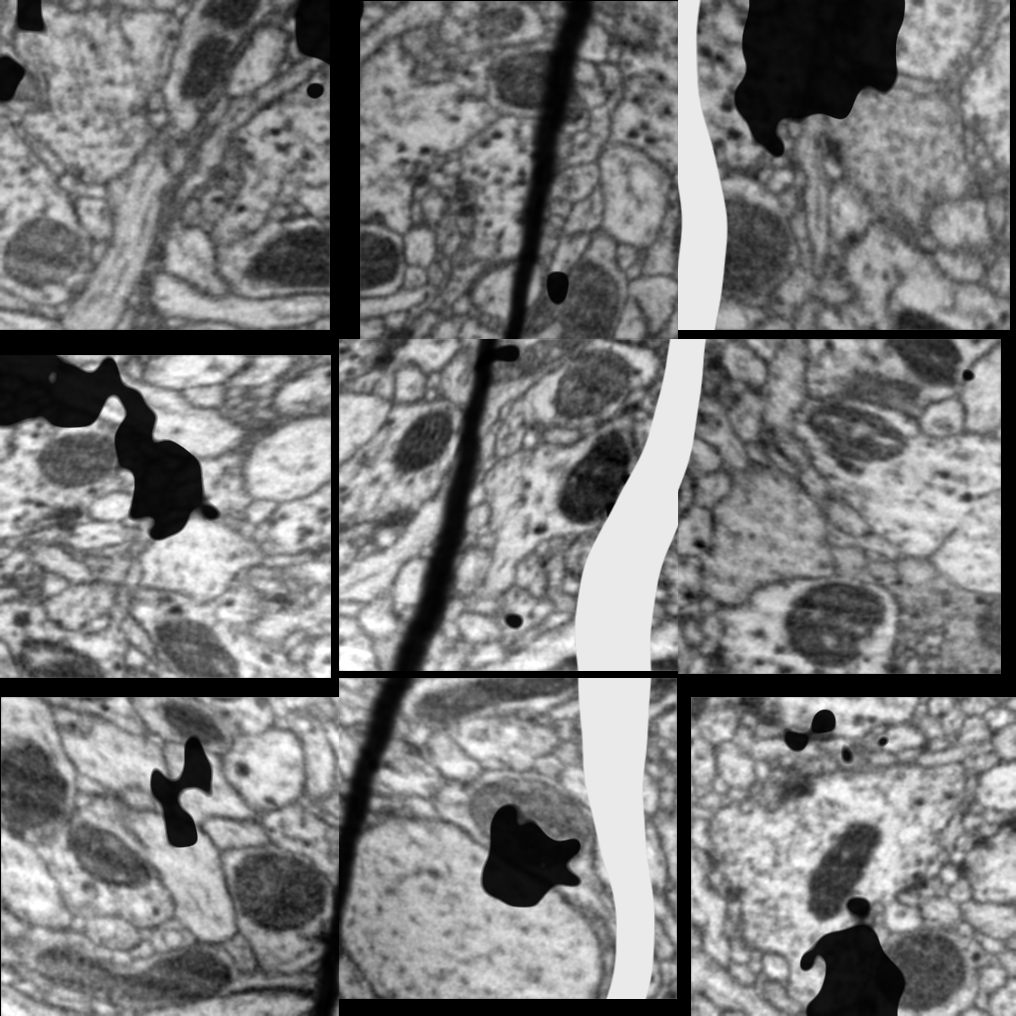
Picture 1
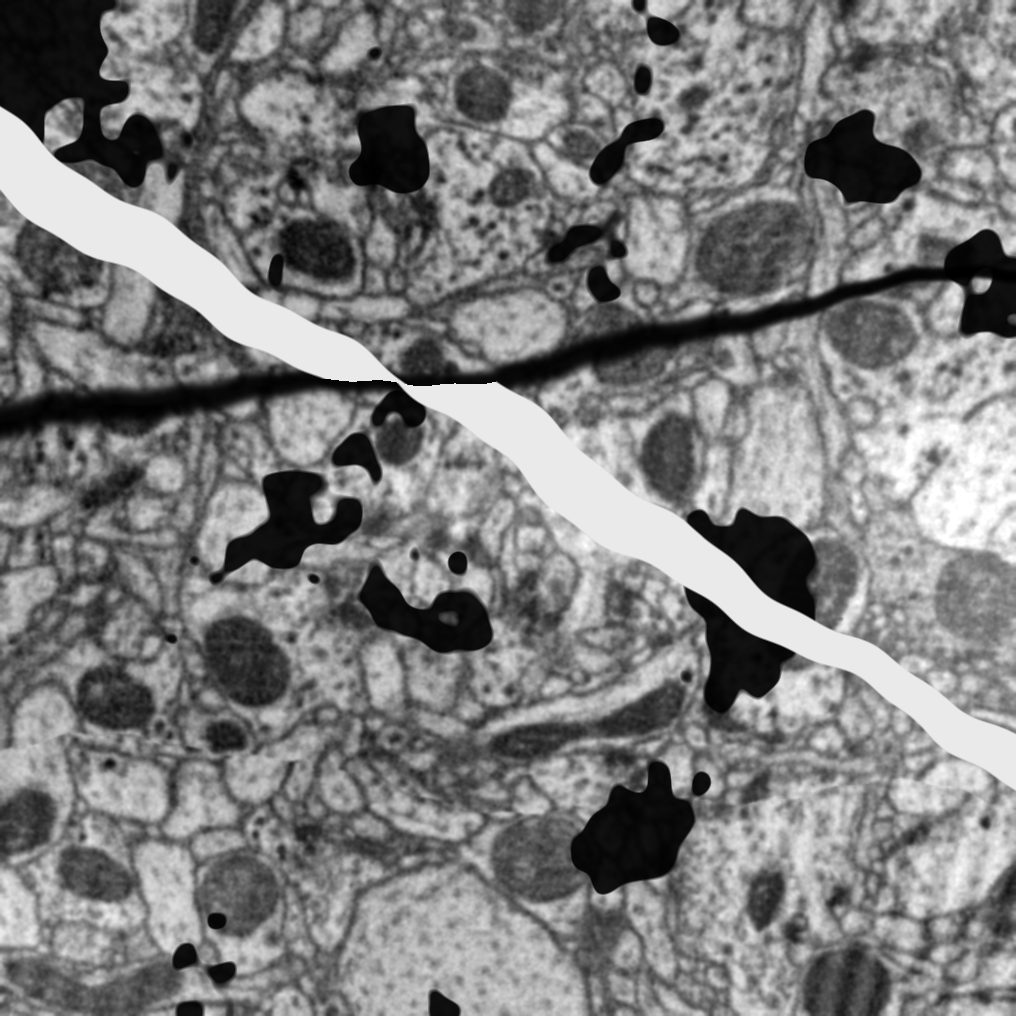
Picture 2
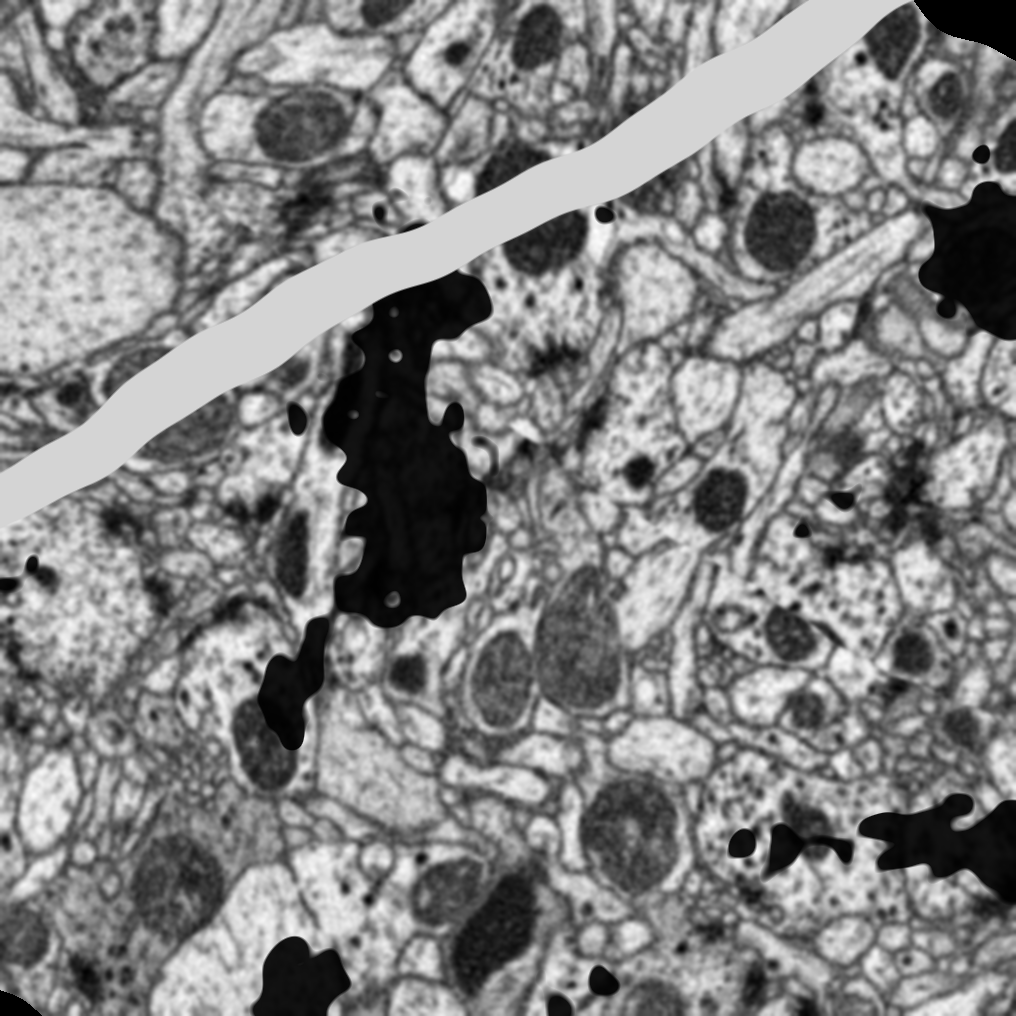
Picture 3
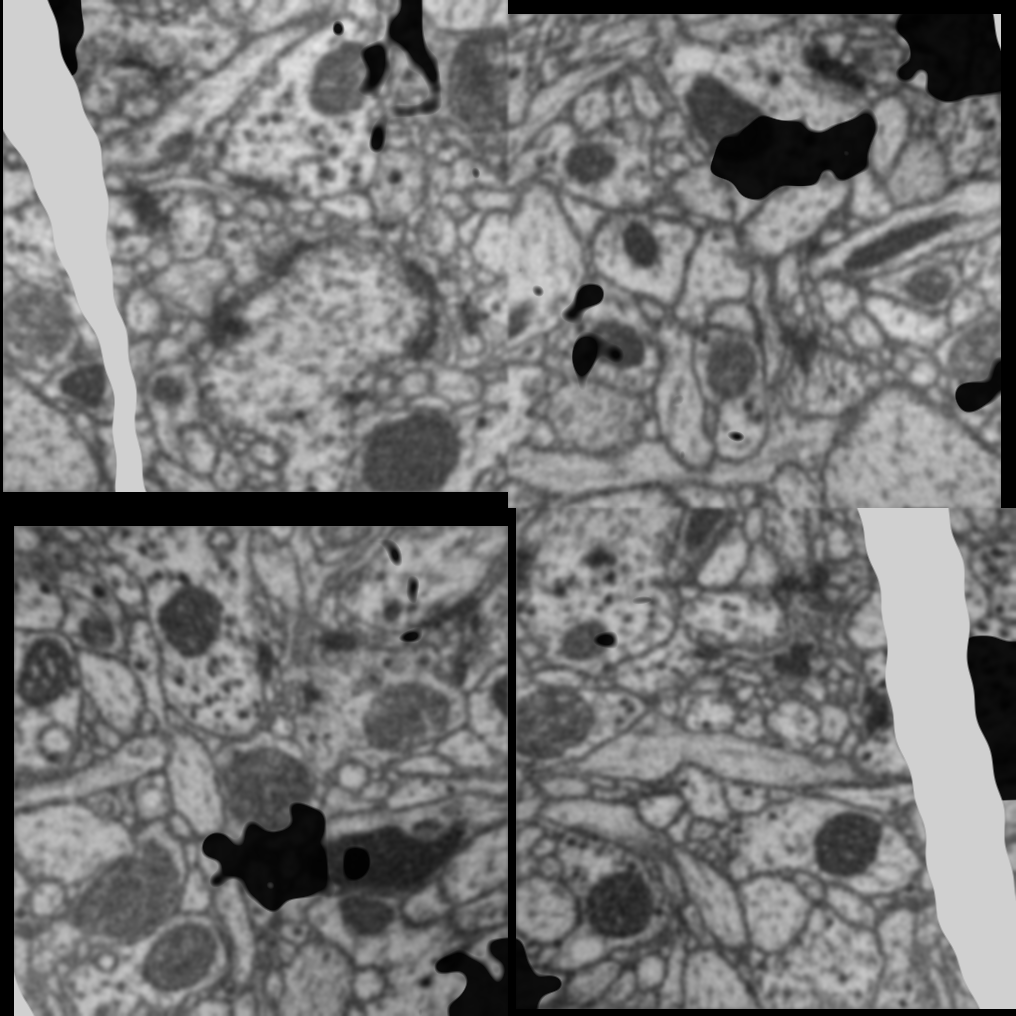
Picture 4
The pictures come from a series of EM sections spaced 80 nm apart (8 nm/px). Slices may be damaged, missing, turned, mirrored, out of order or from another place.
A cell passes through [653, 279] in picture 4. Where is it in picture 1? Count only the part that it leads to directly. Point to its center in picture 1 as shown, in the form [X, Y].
[105, 753]

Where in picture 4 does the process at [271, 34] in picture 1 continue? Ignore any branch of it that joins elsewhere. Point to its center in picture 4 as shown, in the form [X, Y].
[729, 554]

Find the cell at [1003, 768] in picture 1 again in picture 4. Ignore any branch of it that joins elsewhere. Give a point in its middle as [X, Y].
[504, 243]

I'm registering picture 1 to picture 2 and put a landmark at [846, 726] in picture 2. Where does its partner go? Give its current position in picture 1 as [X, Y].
[914, 728]

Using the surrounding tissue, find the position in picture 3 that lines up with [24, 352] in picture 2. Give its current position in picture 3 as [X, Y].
[931, 190]

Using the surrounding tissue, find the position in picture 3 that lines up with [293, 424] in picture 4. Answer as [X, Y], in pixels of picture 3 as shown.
[5, 543]

